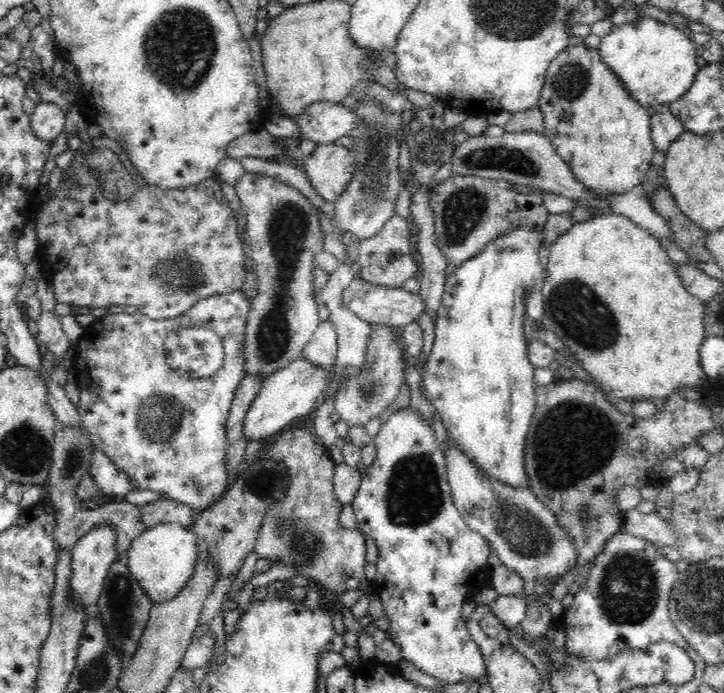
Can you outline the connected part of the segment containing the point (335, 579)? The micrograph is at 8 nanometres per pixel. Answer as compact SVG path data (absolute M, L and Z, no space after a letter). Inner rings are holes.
M296 425L292 429L277 434L271 444L260 458L272 459L282 463L287 468L287 487L283 499L272 505L258 529L255 540L255 551L259 558L271 560L271 564L286 562L297 570L297 581L305 583L308 578L315 580L320 592L326 592L332 597L338 597L348 590L358 588L364 582L364 566L366 566L365 535L358 529L344 528L338 523L342 503L334 493L334 468L336 464L329 455L329 449L319 441L310 425Z

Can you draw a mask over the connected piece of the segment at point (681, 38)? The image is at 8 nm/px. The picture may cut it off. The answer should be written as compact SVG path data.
M653 18L626 21L602 38L599 47L603 63L643 107L670 104L684 96L698 72L698 51L684 30Z

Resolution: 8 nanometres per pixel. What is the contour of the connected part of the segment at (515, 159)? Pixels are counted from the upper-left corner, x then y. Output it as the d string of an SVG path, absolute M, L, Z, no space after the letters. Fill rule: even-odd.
M484 132L456 146L450 161L454 175L506 180L520 186L538 187L569 199L594 198L586 185L574 177L570 165L556 152L551 140L537 132L505 132L498 137Z

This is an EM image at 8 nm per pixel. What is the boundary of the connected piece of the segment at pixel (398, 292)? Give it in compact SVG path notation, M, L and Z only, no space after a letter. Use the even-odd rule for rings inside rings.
M356 276L354 280L344 289L343 306L357 315L365 323L372 325L388 324L396 328L404 328L415 322L427 312L424 299L417 293L411 293L404 289L388 288L379 284L366 282Z

